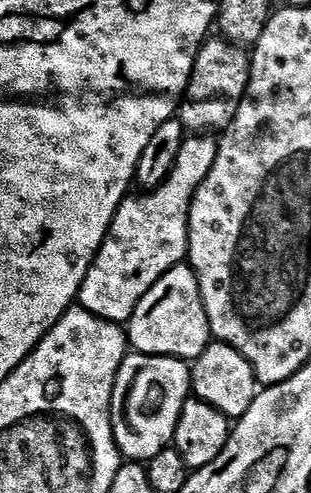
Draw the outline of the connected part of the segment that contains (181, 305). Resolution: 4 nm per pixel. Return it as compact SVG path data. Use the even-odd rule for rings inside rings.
M188 262L170 269L147 293L126 324L126 335L131 347L148 356L172 356L176 362L203 357L214 340L214 321L209 309L204 309L200 297L200 280Z

